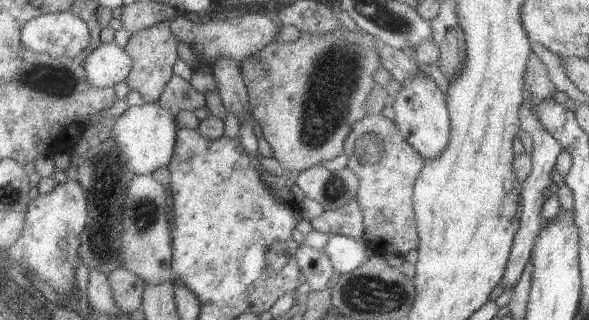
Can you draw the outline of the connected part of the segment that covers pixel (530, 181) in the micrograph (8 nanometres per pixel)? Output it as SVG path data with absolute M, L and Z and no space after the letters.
M525 103L519 106L517 118L519 120L520 128L531 137L530 173L522 182L522 201L520 204L521 214L507 264L505 265L505 270L503 270L503 276L501 276L501 280L499 280L499 284L503 286L502 290L511 290L511 288L517 284L517 280L519 280L519 275L521 274L525 263L529 260L529 257L531 257L533 240L535 240L535 236L537 236L537 232L541 230L543 224L541 222L541 210L543 204L541 192L543 192L543 189L547 188L552 182L551 178L549 178L549 172L551 172L551 169L555 166L555 158L557 158L557 155L562 149L559 142L557 142L557 140L555 140L551 134L539 124L539 122L537 122L537 118L533 116L533 112L527 108Z

